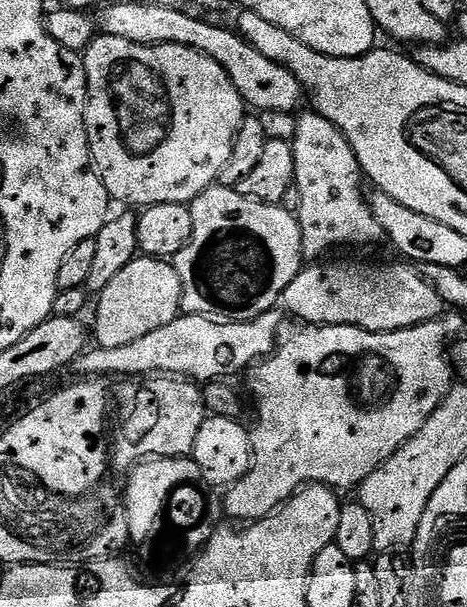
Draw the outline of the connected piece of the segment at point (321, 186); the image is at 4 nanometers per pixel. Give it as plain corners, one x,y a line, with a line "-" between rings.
315,110
302,111
297,116
295,138
291,141
295,150
295,200
297,208
295,215
301,226
301,255
306,261
317,262
322,259
324,252
332,248
341,248
350,244
357,248
360,244
377,244
383,240
385,231
375,218
372,203
367,199
367,192
361,189
363,173
361,163
355,158
355,150
347,142
347,138
327,118
323,118

